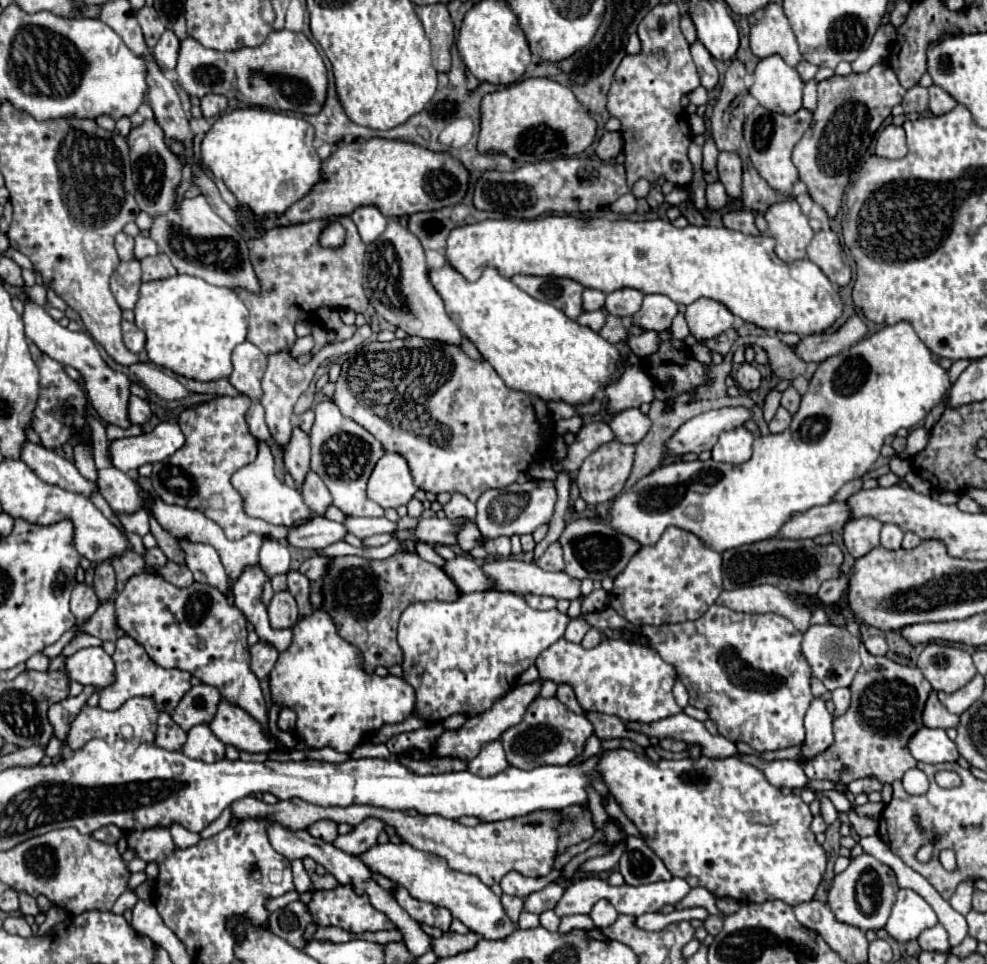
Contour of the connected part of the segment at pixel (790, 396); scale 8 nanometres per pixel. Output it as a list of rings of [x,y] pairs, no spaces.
[[[789,386],[789,388],[783,392],[781,406],[783,406],[785,410],[789,410],[789,414],[795,414],[795,412],[797,412],[797,408],[799,408],[799,402],[801,402],[799,392],[797,392],[793,386]]]

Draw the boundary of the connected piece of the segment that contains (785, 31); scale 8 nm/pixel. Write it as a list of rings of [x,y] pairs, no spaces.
[[[769,2],[763,8],[761,18],[751,26],[749,46],[757,58],[779,54],[789,66],[797,66],[803,60],[789,20],[783,14],[781,4],[775,2]]]

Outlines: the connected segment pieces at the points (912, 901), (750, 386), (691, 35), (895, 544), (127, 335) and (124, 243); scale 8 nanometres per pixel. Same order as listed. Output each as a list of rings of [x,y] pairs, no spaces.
[[[899,890],[893,912],[887,920],[887,934],[897,942],[915,940],[923,930],[937,924],[933,908],[913,890]]]
[[[743,362],[743,364],[737,368],[735,382],[737,382],[739,388],[743,388],[743,390],[757,390],[759,384],[761,384],[761,374],[759,374],[759,370],[757,370],[753,364]]]
[[[683,16],[683,18],[681,18],[681,30],[683,30],[683,36],[685,36],[685,40],[687,40],[689,44],[693,44],[693,40],[697,40],[695,26],[693,26],[693,22],[691,22],[689,16]]]
[[[885,524],[881,530],[881,546],[889,548],[889,550],[897,550],[901,548],[901,540],[903,540],[903,532],[899,526],[895,524]]]
[[[127,320],[121,322],[121,328],[123,328],[123,342],[125,342],[125,346],[131,352],[143,356],[143,350],[145,350],[145,334],[133,322],[127,322]]]
[[[125,232],[117,234],[115,238],[115,248],[117,248],[117,254],[121,260],[133,260],[135,254],[133,254],[133,236],[127,236]]]

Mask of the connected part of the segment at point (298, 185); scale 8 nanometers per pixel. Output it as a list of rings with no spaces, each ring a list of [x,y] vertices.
[[[237,108],[229,114],[221,114],[205,134],[201,140],[201,162],[211,170],[215,178],[225,182],[225,186],[241,204],[249,206],[257,216],[271,212],[281,216],[291,204],[309,194],[313,184],[321,180],[321,158],[317,156],[313,138],[313,126],[301,116],[267,108]]]

